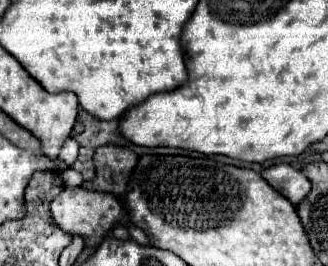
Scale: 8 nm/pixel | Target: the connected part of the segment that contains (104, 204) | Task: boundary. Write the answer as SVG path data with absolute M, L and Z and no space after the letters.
M64 188L60 196L54 198L52 206L52 218L54 222L68 232L70 236L82 236L86 246L100 246L102 238L122 220L126 214L124 206L114 194L106 192L94 192L94 190L84 190L84 188Z

